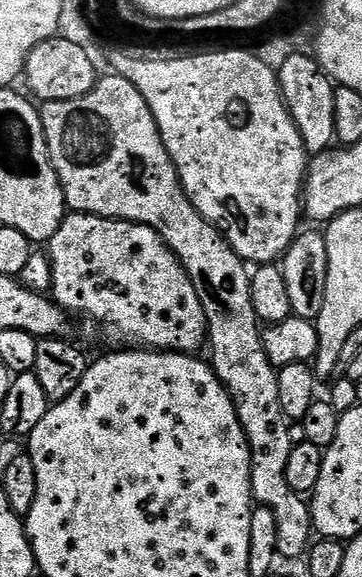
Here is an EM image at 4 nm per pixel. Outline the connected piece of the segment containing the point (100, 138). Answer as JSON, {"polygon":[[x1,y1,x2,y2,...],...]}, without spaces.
{"polygon":[[101,76,96,86,78,99,46,101,39,106,48,154,64,192,64,204,73,213,89,213,95,217,111,217,114,221,132,221,135,225,150,227,172,248,172,254,180,260,186,275,194,283,194,291,198,291,204,316,208,318,206,341,210,349,212,345,210,364,230,395,248,440,255,504,274,511,274,519,278,519,277,554,281,558,303,558,314,540,312,511,309,502,301,494,290,491,290,483,286,483,286,463,293,447,290,422,278,400,278,370,266,355,262,322,256,318,254,303,250,303,252,278,249,266,228,246,225,237,190,203,174,163,162,143,158,123,150,107,146,107,146,99,142,99,138,87,134,87,130,79,107,76]]}

